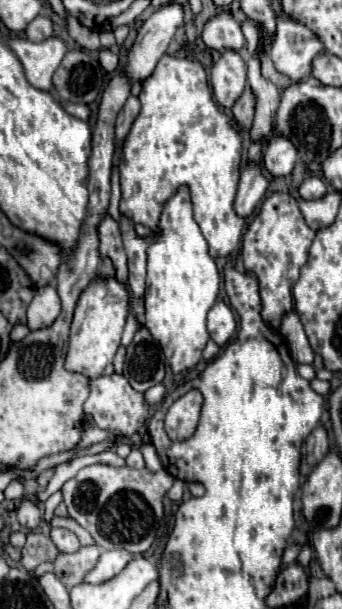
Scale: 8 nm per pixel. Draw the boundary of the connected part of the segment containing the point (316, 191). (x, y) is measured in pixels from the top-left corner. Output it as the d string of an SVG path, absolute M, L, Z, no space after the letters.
M306 178L298 188L298 196L302 200L318 200L324 194L326 194L326 184L322 178Z

